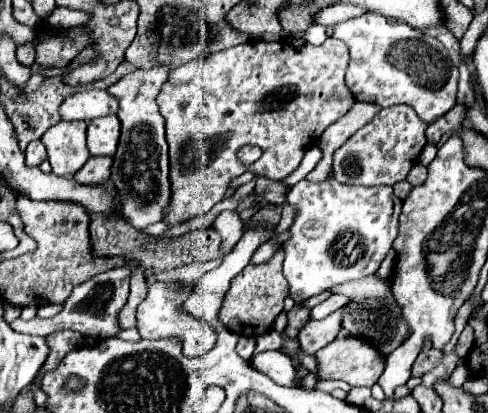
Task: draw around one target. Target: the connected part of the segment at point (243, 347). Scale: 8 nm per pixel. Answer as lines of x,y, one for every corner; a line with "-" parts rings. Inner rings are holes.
240,337
240,341
238,341
238,355
248,361
248,359
252,357
254,345
256,345
256,343
254,343
252,337

